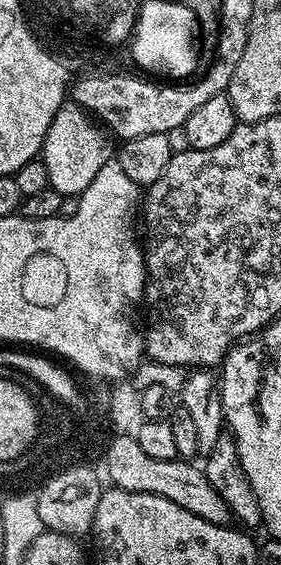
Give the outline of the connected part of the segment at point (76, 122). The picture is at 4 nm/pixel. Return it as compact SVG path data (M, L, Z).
M66 103L59 107L51 127L47 127L45 143L41 146L40 160L45 160L45 177L48 188L62 195L79 195L99 175L99 167L111 159L106 130L90 114L76 103Z

